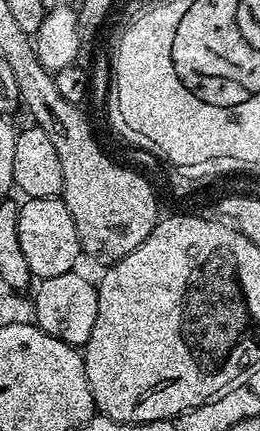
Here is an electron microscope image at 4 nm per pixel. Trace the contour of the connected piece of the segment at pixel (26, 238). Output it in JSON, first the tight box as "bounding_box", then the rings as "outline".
{"bounding_box":[19,196,83,280],"outline":[[[51,196],[29,198],[21,204],[19,246],[23,246],[23,258],[27,258],[30,273],[41,280],[55,278],[55,274],[74,271],[78,267],[77,259],[82,259],[83,256],[71,210],[67,210],[64,200]]]}

